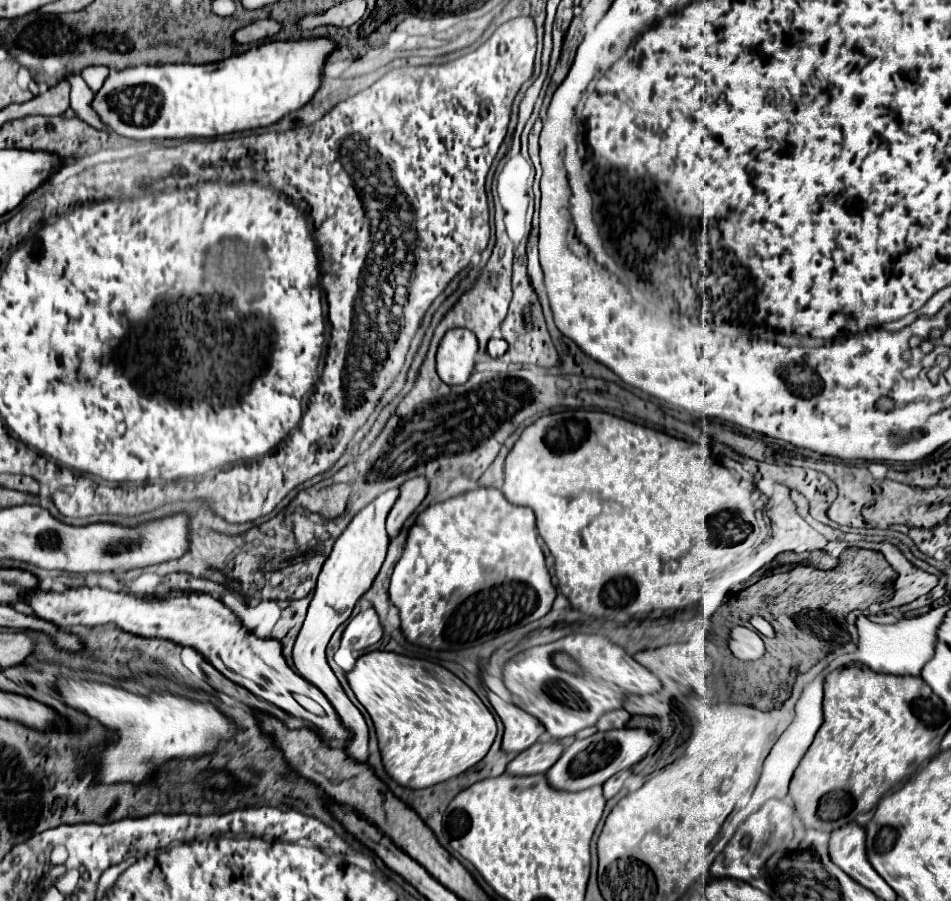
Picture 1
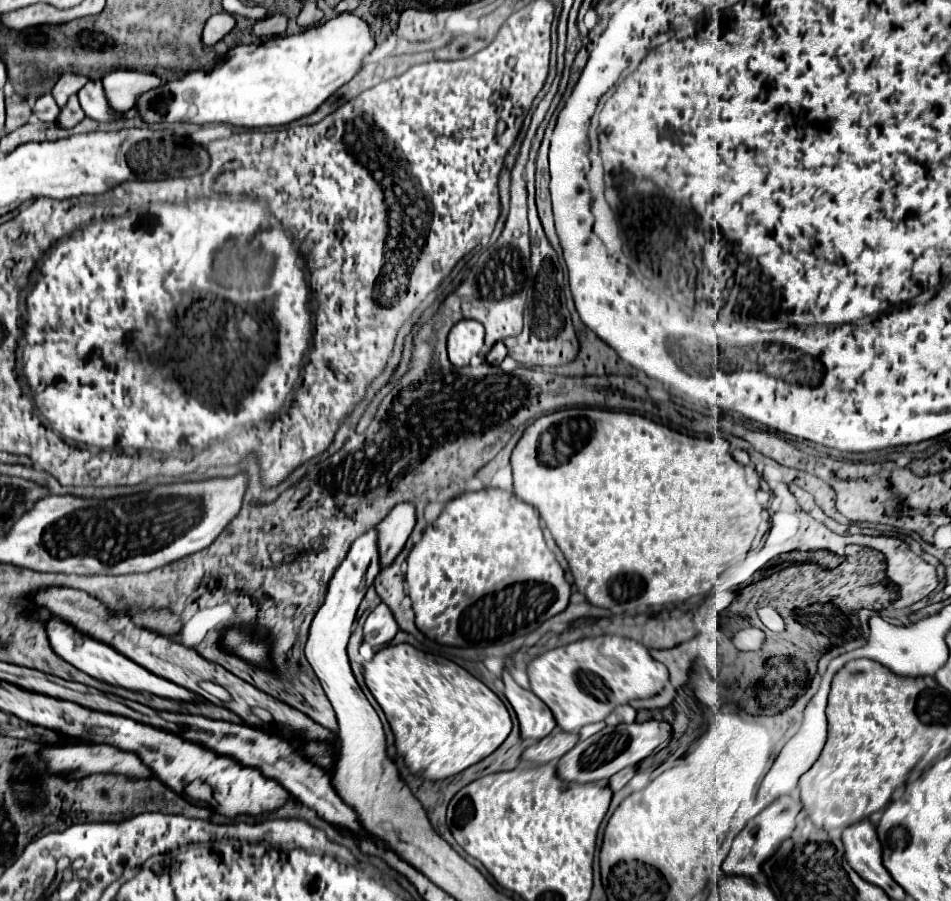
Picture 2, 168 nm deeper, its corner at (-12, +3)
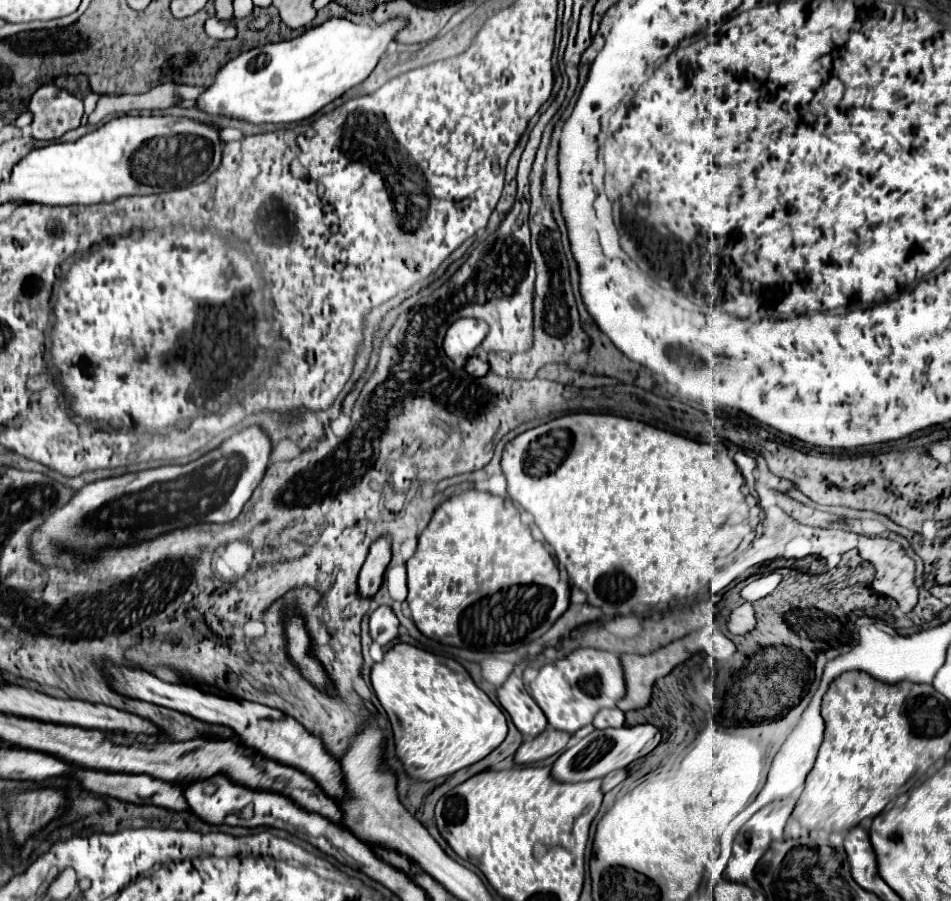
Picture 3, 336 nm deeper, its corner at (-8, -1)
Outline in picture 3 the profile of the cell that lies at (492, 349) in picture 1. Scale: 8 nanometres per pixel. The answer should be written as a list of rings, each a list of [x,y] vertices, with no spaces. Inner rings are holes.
[[[470,357],[466,367],[464,367],[472,377],[484,377],[490,371],[490,363],[480,359],[480,357]]]

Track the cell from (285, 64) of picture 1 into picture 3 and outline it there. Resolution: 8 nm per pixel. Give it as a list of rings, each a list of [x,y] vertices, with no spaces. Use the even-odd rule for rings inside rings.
[[[328,19],[296,39],[268,43],[240,53],[216,73],[214,81],[198,97],[198,107],[208,115],[234,117],[254,125],[308,119],[350,87],[362,83],[404,23],[406,19],[394,19],[384,25],[358,25],[348,19]]]

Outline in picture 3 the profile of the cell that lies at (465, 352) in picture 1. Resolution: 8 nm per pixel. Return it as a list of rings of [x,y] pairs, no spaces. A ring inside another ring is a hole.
[[[458,319],[444,337],[444,351],[446,355],[454,359],[466,359],[472,355],[472,351],[482,343],[486,337],[488,325],[478,319]]]

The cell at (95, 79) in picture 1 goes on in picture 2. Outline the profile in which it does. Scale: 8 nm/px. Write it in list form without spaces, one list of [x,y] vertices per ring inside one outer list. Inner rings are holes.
[[[112,71],[102,79],[102,87],[106,93],[106,99],[112,109],[116,111],[128,111],[134,107],[136,99],[150,89],[156,89],[164,85],[164,81],[150,73],[140,71]]]

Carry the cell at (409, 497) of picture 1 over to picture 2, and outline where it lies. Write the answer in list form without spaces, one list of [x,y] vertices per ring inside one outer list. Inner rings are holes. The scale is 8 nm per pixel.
[[[400,503],[396,505],[384,521],[378,523],[376,531],[380,531],[376,545],[380,547],[380,567],[388,567],[398,553],[402,551],[406,539],[410,537],[412,529],[416,523],[416,515],[414,515],[414,505],[410,503]]]

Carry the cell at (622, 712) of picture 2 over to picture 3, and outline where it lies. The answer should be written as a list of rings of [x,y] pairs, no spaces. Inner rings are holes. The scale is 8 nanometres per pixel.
[[[604,709],[598,711],[596,719],[594,719],[594,727],[596,729],[606,729],[606,727],[624,727],[624,711],[620,709]]]

